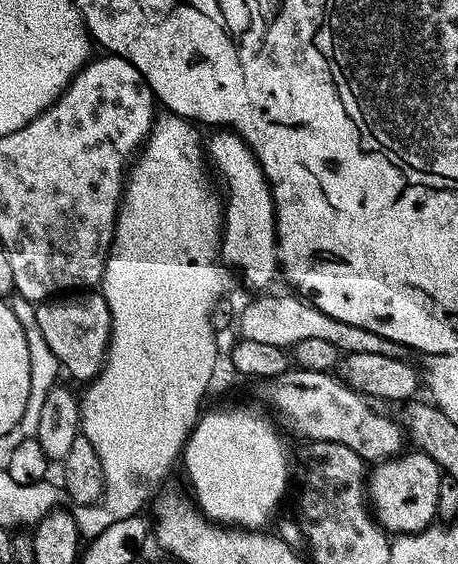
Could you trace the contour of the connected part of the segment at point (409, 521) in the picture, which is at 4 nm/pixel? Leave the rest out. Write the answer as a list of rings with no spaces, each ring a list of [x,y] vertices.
[[[401,455],[373,467],[366,484],[370,508],[375,519],[385,533],[396,532],[397,537],[415,536],[418,532],[424,532],[433,527],[437,519],[439,486],[442,479],[440,468],[426,455],[408,455]]]

